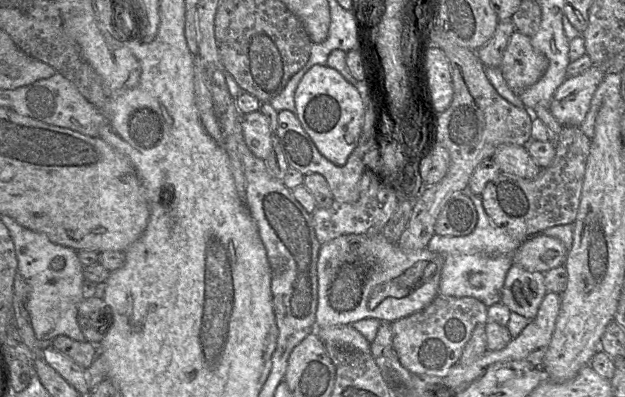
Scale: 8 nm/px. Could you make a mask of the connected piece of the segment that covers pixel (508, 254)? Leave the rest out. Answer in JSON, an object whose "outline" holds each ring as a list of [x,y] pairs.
{"outline":[[[472,195],[478,221],[473,232],[466,236],[441,236],[434,234],[427,249],[443,256],[439,294],[456,298],[473,297],[486,307],[501,302],[501,291],[506,274],[512,266],[512,255],[521,246],[507,232],[496,226],[487,215],[482,197]]]}

